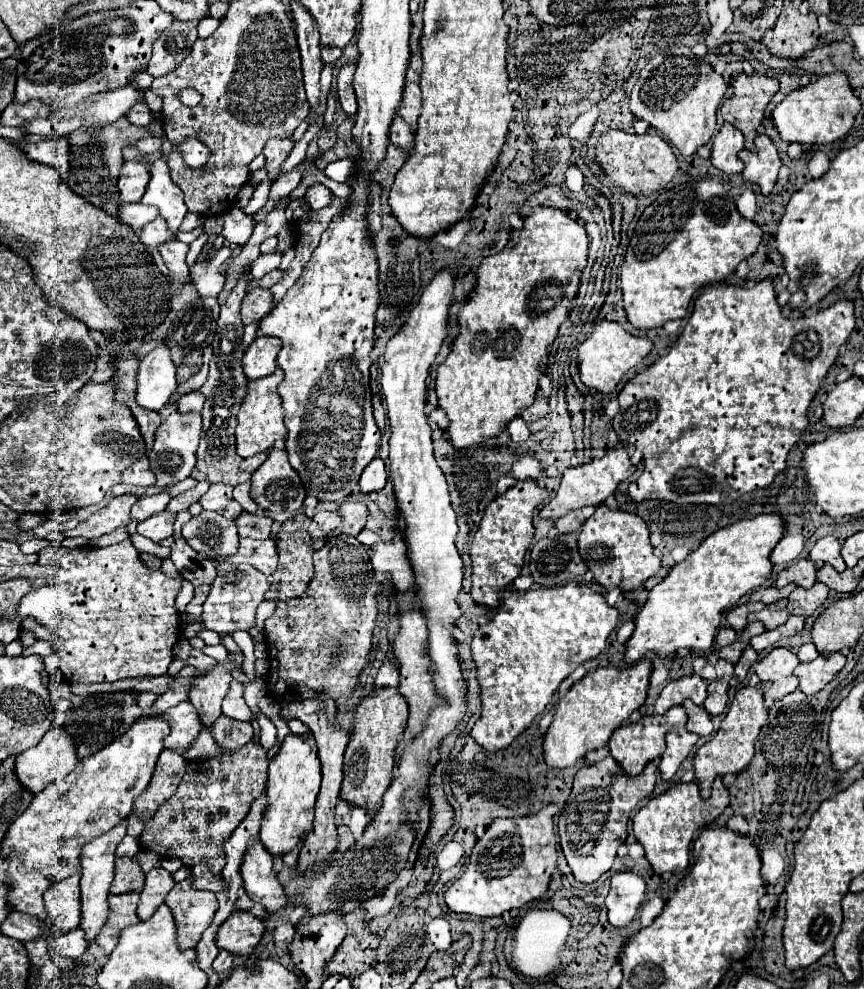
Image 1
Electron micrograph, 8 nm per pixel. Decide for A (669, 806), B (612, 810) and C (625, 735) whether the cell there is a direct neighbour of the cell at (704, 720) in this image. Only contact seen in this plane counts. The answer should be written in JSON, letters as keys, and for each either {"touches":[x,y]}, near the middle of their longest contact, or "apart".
{"A":"apart","B":"apart","C":{"touches":[686,715]}}

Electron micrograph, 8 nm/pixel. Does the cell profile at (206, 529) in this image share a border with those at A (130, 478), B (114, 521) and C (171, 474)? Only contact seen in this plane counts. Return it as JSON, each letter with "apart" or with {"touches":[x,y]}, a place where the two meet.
{"A":"apart","B":"apart","C":"apart"}

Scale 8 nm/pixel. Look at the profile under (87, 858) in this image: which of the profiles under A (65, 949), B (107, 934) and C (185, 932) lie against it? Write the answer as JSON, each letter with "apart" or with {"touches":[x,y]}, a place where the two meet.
{"A":{"touches":[84,934]},"B":{"touches":[106,919]},"C":"apart"}

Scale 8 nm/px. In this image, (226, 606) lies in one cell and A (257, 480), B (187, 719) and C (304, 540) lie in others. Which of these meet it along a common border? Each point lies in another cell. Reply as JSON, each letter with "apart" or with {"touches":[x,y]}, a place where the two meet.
{"A":"apart","B":"apart","C":{"touches":[268,589]}}

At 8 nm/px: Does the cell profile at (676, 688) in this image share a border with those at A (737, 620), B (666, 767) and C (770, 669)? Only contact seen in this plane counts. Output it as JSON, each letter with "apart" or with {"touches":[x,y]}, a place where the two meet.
{"A":"apart","B":"apart","C":"apart"}

